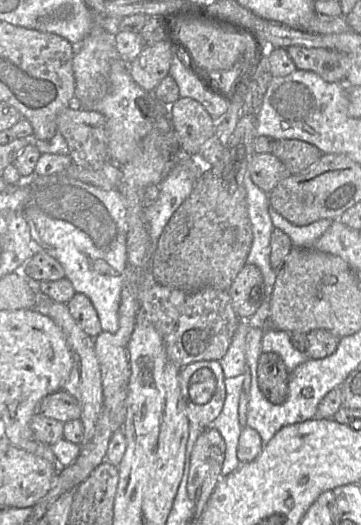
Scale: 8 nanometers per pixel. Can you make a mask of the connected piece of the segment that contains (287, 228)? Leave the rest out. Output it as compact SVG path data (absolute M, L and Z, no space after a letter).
M269 206L269 216L275 228L286 233L295 247L311 247L332 224L332 219L320 219L308 225L297 226L290 223Z

